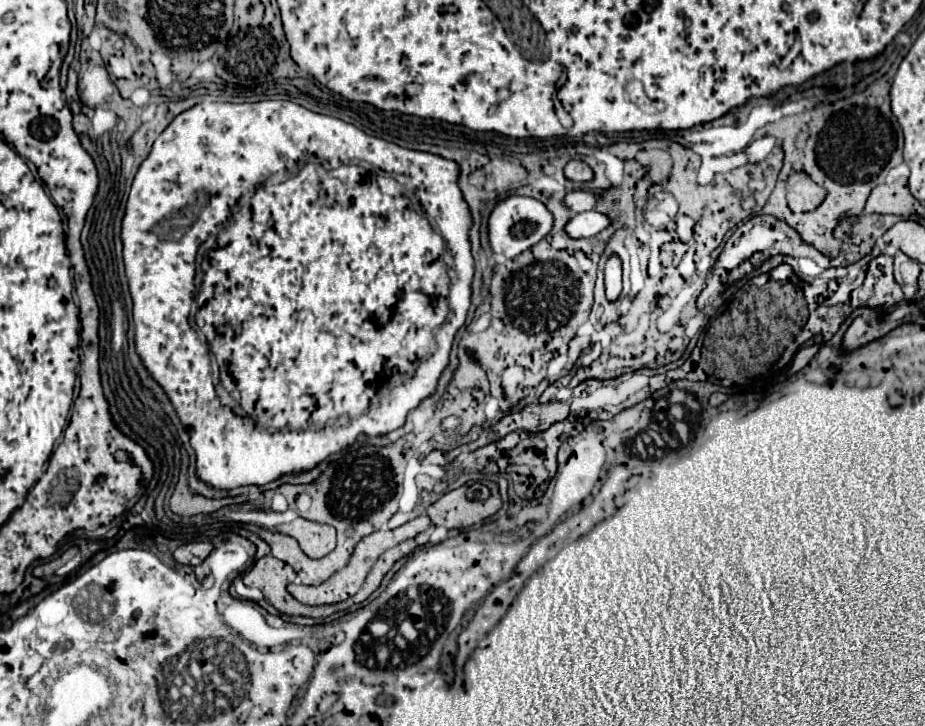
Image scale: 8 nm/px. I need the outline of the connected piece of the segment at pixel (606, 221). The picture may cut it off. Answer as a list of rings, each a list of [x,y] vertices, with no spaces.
[[[584,211],[584,213],[572,215],[572,219],[566,225],[566,233],[576,239],[578,237],[594,237],[600,231],[604,231],[610,223],[612,223],[612,219],[606,213]]]

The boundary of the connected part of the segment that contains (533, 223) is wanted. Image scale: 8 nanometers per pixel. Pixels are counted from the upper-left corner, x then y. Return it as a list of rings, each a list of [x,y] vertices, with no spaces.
[[[510,195],[508,199],[500,201],[490,215],[490,221],[488,221],[490,245],[492,245],[494,253],[502,253],[506,257],[516,257],[522,251],[536,245],[540,239],[544,239],[552,229],[552,223],[554,223],[554,217],[542,201],[538,201],[534,197]]]

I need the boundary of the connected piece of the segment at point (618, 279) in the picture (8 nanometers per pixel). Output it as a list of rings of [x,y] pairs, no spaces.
[[[612,255],[606,263],[606,299],[616,301],[620,291],[622,291],[622,269],[620,269],[620,259]]]

